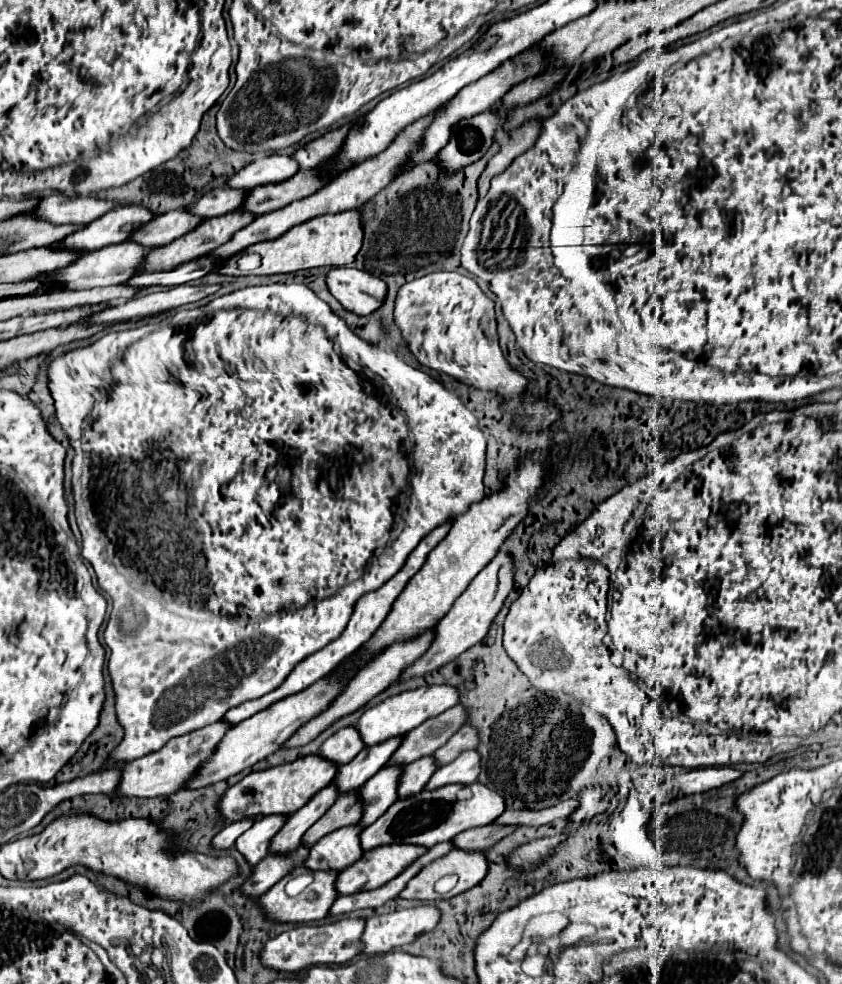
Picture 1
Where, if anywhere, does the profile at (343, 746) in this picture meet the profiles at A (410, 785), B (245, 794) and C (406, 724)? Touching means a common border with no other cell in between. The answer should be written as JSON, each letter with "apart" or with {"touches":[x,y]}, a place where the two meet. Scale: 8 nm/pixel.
{"A":"apart","B":{"touches":[327,758]},"C":{"touches":[360,734]}}

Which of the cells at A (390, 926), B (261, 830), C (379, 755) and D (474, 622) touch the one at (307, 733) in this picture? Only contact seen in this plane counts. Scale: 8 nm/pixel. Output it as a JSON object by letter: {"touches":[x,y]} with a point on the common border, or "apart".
{"A":"apart","B":"apart","C":"apart","D":{"touches":[418,657]}}

